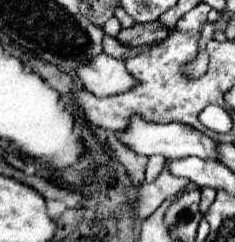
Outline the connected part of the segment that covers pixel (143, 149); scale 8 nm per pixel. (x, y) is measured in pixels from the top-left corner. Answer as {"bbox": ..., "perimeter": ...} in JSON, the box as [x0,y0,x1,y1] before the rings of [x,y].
{"bbox":[117,114,215,158],"perimeter":[[[133,114],[127,128],[123,132],[117,132],[117,138],[121,144],[131,148],[137,154],[143,156],[155,156],[161,154],[165,158],[185,158],[185,156],[199,156],[199,158],[215,158],[215,142],[205,136],[203,132],[195,132],[195,128],[187,128],[187,124],[155,124],[143,120],[143,116]]]}

